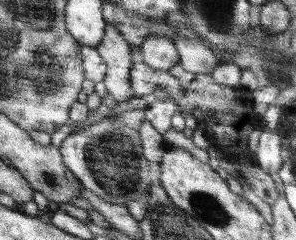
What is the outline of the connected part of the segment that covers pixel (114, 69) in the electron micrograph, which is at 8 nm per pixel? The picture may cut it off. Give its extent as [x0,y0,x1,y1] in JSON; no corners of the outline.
[96,23,135,105]

